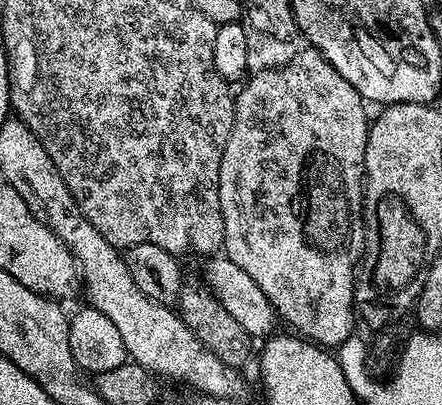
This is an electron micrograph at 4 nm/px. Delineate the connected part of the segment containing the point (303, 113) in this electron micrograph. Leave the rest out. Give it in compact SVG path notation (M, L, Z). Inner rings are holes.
M303 48L290 62L280 66L278 69L265 69L259 73L247 76L242 90L237 90L234 98L234 122L232 123L232 131L230 138L226 144L224 155L220 159L220 179L218 180L218 194L220 195L220 211L224 215L224 253L230 258L232 263L236 263L236 267L240 267L240 271L244 271L250 278L256 282L256 287L260 287L260 291L264 291L264 295L268 295L268 303L272 303L275 314L279 318L282 317L291 325L295 334L301 335L303 338L309 339L313 344L323 347L341 347L343 343L351 340L355 336L354 321L356 325L356 306L354 304L354 282L356 274L360 269L360 262L364 257L366 247L366 226L364 224L364 182L366 180L366 144L370 138L370 126L372 124L371 114L366 114L368 109L367 102L363 101L360 91L356 91L356 87L352 87L352 83L348 83L348 79L344 79L334 70L332 63L328 63L324 59L324 55L315 51L313 48Z

